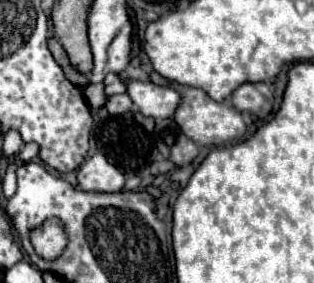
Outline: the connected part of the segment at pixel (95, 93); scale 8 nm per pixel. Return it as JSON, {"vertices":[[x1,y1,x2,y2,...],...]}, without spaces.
{"vertices":[[102,83,88,85,88,87,84,89,84,97,88,99,88,103,90,103,90,107,92,107,92,109,100,109,100,107,104,107,104,105,106,105,106,101,108,101,108,97,106,97,106,93,104,93,104,85,102,85]]}

